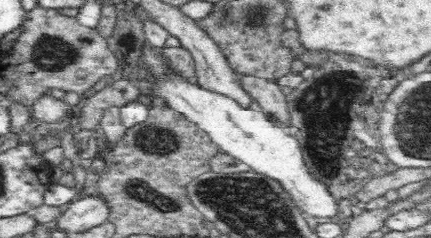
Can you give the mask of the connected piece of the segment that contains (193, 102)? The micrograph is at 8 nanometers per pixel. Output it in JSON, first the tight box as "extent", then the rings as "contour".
{"extent":[141,48,340,221],"contour":[[[142,48],[141,56],[142,62],[152,68],[152,74],[156,76],[152,92],[164,98],[166,104],[170,104],[169,108],[208,132],[207,136],[210,136],[214,144],[218,144],[219,150],[246,163],[252,171],[277,180],[289,192],[294,204],[303,214],[324,221],[340,218],[334,197],[328,193],[324,183],[310,174],[300,152],[300,142],[290,132],[286,132],[282,124],[274,124],[260,108],[246,110],[246,107],[227,96],[204,90],[204,87],[196,84],[188,84],[184,78],[170,70],[170,63],[158,54],[158,49]]]}

